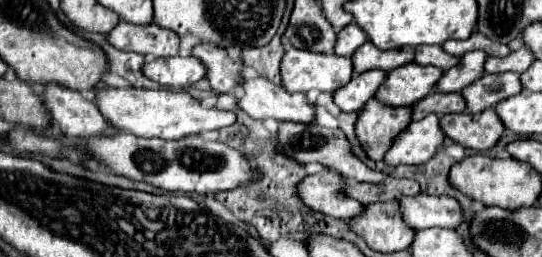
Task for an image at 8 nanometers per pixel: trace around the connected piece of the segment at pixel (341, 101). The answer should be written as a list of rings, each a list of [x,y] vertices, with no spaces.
[[[379,69],[365,71],[363,75],[355,75],[347,87],[341,87],[341,91],[337,91],[333,95],[335,103],[343,111],[361,111],[365,107],[365,103],[371,97],[375,97],[375,93],[381,87],[381,83],[385,81],[385,77],[387,77],[387,73],[379,71]]]

